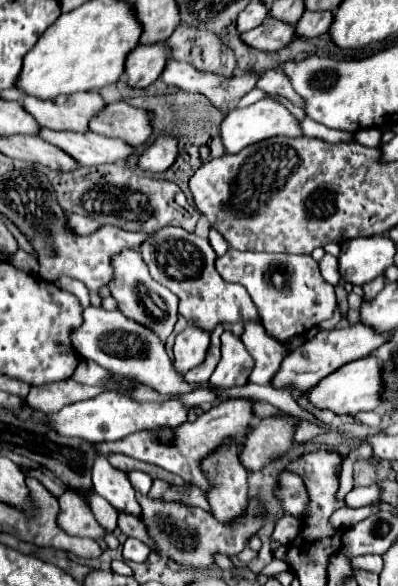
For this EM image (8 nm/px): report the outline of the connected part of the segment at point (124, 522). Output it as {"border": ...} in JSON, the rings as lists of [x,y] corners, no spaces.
{"border":[[[118,515],[118,529],[120,529],[126,537],[142,539],[142,541],[148,543],[152,549],[156,549],[154,539],[150,539],[148,531],[144,529],[144,525],[142,525],[142,521],[140,521],[138,517],[132,517],[132,515]]]}

